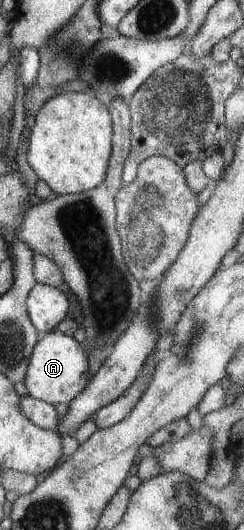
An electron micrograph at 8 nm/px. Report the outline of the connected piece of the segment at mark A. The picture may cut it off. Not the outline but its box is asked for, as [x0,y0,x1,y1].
[24,329,90,406]

